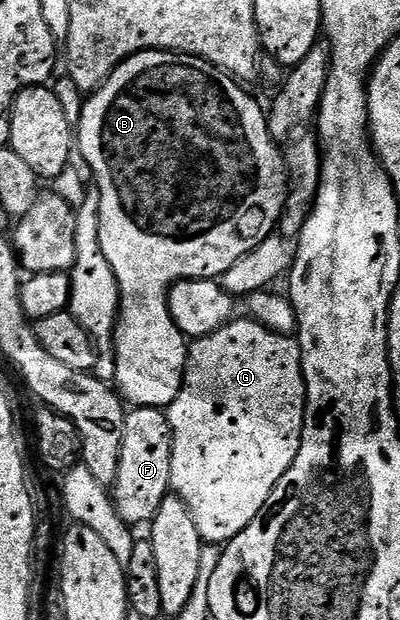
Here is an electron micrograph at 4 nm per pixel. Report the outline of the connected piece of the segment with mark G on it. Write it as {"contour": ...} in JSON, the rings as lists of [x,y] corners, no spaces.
{"contour":[[[233,318],[209,336],[191,341],[184,385],[166,409],[172,431],[171,491],[180,496],[198,526],[205,545],[223,546],[266,506],[274,486],[290,470],[304,429],[306,386],[299,343],[291,335],[272,332],[251,318]]]}

